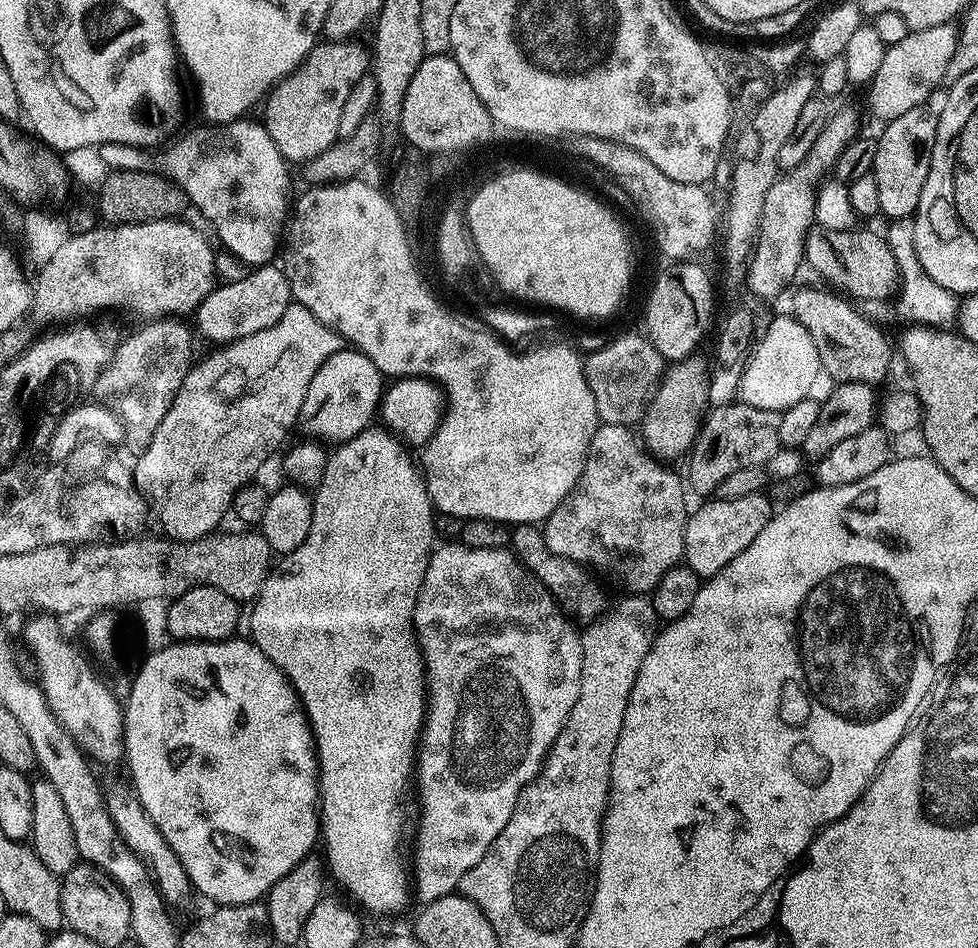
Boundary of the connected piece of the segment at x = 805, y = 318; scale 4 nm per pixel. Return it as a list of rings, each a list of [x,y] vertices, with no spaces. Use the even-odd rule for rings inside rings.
[[[800,288],[792,296],[791,315],[813,338],[825,377],[833,376],[833,381],[842,384],[877,385],[892,364],[892,350],[883,334],[856,309],[859,307],[851,299],[840,296],[824,288]]]

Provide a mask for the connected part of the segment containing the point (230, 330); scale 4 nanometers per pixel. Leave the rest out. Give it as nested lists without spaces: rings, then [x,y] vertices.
[[[269,262],[253,267],[249,276],[213,288],[194,313],[195,331],[200,331],[206,339],[213,340],[213,345],[223,346],[274,326],[274,322],[286,314],[288,305],[293,303],[292,287],[284,269],[277,265],[275,268],[274,265],[275,263]]]

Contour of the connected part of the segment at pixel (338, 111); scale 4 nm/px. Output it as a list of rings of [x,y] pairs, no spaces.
[[[318,42],[299,68],[268,93],[262,104],[262,109],[264,108],[262,123],[289,165],[307,165],[308,161],[318,158],[318,154],[322,154],[341,139],[342,106],[346,106],[350,90],[354,90],[358,78],[362,78],[369,68],[370,52],[367,47],[362,48],[356,45],[356,42]]]

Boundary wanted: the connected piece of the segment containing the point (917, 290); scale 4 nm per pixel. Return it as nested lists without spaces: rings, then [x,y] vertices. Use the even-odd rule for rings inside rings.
[[[913,217],[893,220],[887,226],[889,228],[888,232],[886,231],[886,239],[900,271],[898,295],[895,297],[897,314],[902,319],[909,320],[909,325],[912,326],[944,330],[955,325],[958,320],[958,297],[955,292],[938,286],[938,282],[934,282],[934,278],[930,278],[930,274],[922,270],[918,262],[918,254],[914,250]]]

